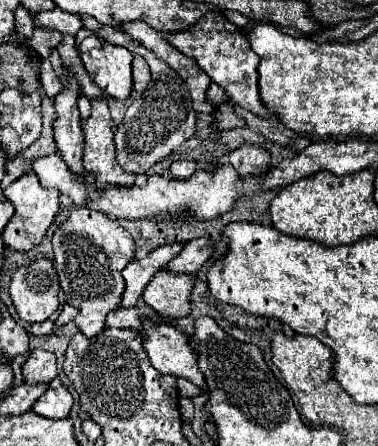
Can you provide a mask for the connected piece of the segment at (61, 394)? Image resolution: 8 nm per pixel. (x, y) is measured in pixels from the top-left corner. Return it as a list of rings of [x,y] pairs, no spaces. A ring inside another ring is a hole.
[[[58,387],[58,389],[48,389],[48,393],[44,393],[44,397],[40,397],[32,409],[48,419],[66,419],[70,415],[72,409],[72,393],[66,387]]]

